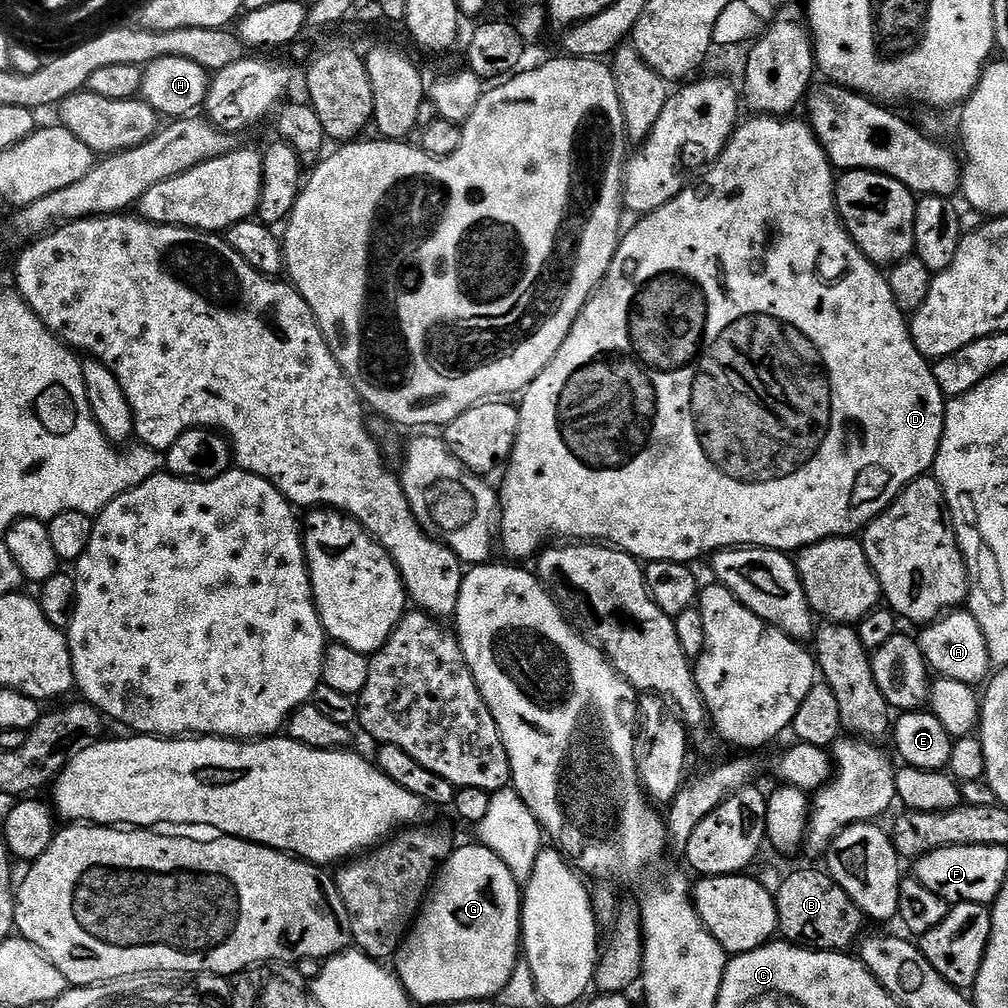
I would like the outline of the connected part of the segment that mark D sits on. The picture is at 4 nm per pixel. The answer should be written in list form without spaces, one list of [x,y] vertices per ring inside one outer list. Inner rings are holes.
[[[756,114],[751,118],[753,120],[746,121],[745,119],[733,132],[724,148],[724,153],[703,173],[705,176],[701,184],[694,185],[693,183],[685,187],[684,191],[679,192],[673,200],[666,202],[666,206],[641,215],[637,219],[640,221],[629,232],[627,229],[623,233],[610,270],[605,274],[600,287],[593,292],[584,309],[578,314],[566,342],[562,342],[558,354],[554,354],[546,370],[542,370],[542,374],[538,374],[538,378],[534,378],[534,382],[524,389],[522,393],[524,401],[519,401],[518,404],[520,433],[512,451],[512,459],[508,461],[506,471],[503,473],[505,474],[504,485],[499,485],[498,488],[502,509],[498,536],[502,541],[502,548],[513,556],[511,557],[513,561],[524,562],[527,556],[535,557],[541,551],[545,543],[543,540],[547,538],[548,532],[557,532],[558,535],[568,536],[564,538],[571,538],[576,542],[603,542],[605,545],[620,549],[621,552],[629,552],[631,556],[641,562],[669,560],[679,564],[688,564],[698,559],[699,556],[706,555],[707,557],[709,554],[715,554],[726,548],[773,548],[775,552],[792,554],[797,550],[808,548],[811,544],[830,540],[833,536],[851,537],[859,533],[867,528],[880,513],[885,512],[913,480],[925,475],[935,465],[944,429],[945,394],[934,378],[932,364],[918,351],[912,340],[909,317],[898,306],[898,302],[894,302],[894,294],[888,285],[887,275],[868,260],[866,254],[862,254],[862,250],[840,220],[840,211],[836,209],[838,176],[828,161],[826,150],[820,145],[820,140],[807,119],[792,120],[796,118],[781,118],[763,114]]]

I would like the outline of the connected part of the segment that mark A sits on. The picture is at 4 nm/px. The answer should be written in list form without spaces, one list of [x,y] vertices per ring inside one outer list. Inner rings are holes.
[[[953,610],[931,624],[923,625],[919,632],[920,649],[929,669],[937,677],[954,678],[954,682],[966,682],[973,686],[983,685],[989,679],[994,665],[982,634],[982,626],[978,626],[971,611]]]

